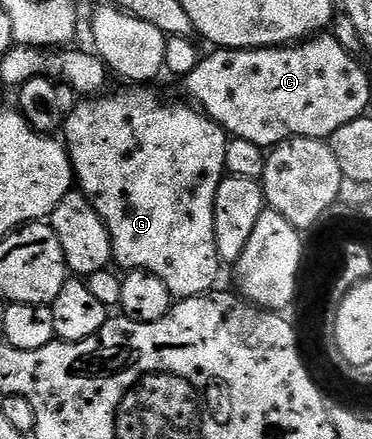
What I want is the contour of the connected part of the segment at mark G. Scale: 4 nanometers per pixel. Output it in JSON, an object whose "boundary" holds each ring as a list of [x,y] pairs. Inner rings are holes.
{"boundary":[[[124,88],[117,94],[103,93],[101,96],[88,96],[80,100],[73,111],[66,115],[62,127],[62,141],[68,147],[68,155],[72,161],[72,173],[75,185],[81,194],[84,194],[90,204],[102,216],[106,228],[110,232],[112,241],[112,260],[117,267],[124,266],[125,271],[145,270],[154,276],[158,276],[170,288],[173,299],[199,298],[213,289],[216,277],[220,274],[222,263],[218,256],[218,244],[214,236],[214,196],[218,196],[220,181],[226,176],[224,165],[226,164],[226,148],[230,141],[229,135],[224,133],[219,124],[213,118],[208,117],[203,110],[195,105],[184,102],[167,102],[159,98],[152,88]]]}

